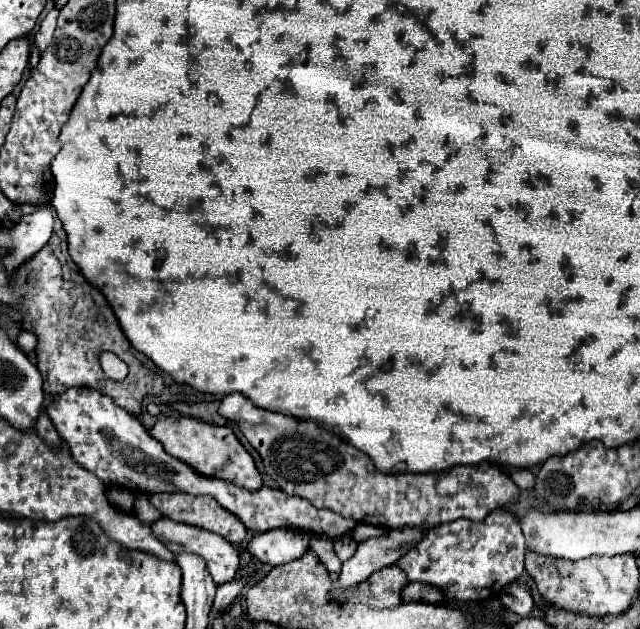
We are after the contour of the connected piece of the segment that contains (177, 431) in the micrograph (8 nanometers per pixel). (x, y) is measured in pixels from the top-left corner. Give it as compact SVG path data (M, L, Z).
M162 418L154 424L150 430L152 438L160 440L166 452L182 462L186 462L192 470L196 470L202 476L208 478L220 478L224 482L232 482L234 486L244 486L248 490L260 490L262 478L260 472L256 470L256 464L252 456L244 450L244 446L238 442L234 436L232 428L228 426L216 426L216 424L206 424L196 418Z

